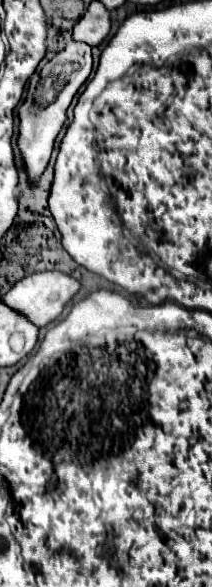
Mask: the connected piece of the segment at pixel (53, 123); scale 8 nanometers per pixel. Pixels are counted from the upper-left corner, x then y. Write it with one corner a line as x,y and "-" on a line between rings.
71,41
63,51
59,51
51,61
45,63
45,67
27,81
25,97
19,103
19,135
17,135
17,147
21,151
21,161
27,171
27,181
33,185
41,173
45,171
55,139
67,121
67,107
71,105
75,93
79,87
87,81
91,73
91,47

